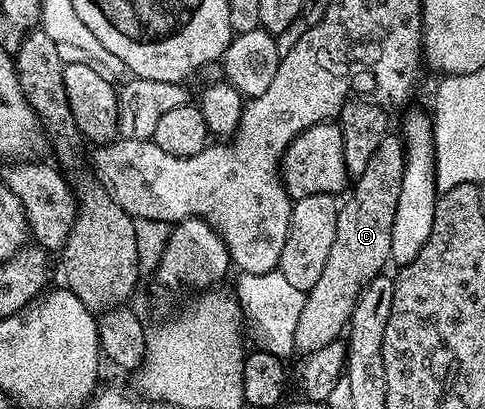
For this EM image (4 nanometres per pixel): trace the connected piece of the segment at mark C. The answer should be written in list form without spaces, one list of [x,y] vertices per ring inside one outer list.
[[[387,134],[368,161],[368,170],[357,177],[354,193],[352,188],[345,197],[347,200],[341,201],[336,218],[336,242],[332,242],[324,274],[320,274],[316,286],[305,293],[306,301],[296,324],[294,347],[299,353],[318,351],[339,339],[347,331],[350,315],[362,291],[383,275],[385,264],[391,263],[394,215],[400,202],[405,165],[406,145],[401,135]]]

